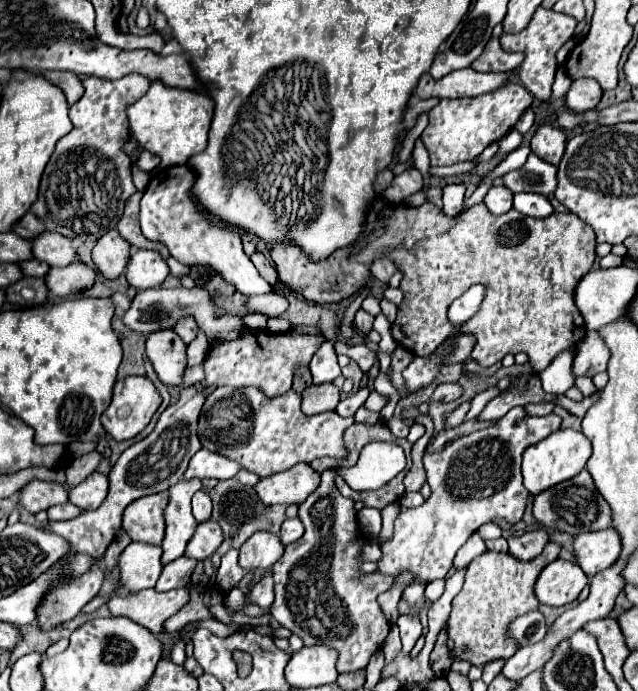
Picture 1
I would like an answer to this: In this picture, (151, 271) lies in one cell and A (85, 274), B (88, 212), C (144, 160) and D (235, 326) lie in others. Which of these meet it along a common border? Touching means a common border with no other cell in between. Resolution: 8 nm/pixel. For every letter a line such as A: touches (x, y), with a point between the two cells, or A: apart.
A: apart
B: apart
C: apart
D: touches (149, 288)

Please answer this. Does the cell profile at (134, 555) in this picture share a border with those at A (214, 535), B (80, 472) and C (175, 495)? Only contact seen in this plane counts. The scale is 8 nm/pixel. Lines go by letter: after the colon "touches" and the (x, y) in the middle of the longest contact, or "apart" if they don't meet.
A: apart
B: apart
C: touches (161, 556)

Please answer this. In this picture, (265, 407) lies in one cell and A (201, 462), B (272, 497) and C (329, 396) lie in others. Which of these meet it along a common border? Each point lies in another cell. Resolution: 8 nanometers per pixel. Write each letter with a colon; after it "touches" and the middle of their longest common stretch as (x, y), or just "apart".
A: touches (223, 455)
B: touches (285, 470)
C: touches (313, 414)

